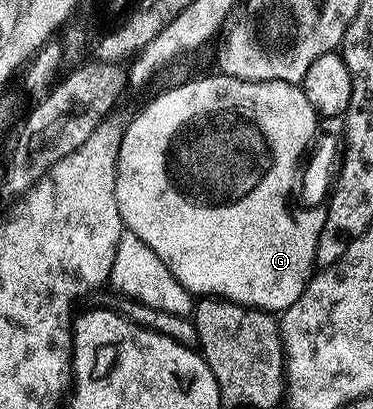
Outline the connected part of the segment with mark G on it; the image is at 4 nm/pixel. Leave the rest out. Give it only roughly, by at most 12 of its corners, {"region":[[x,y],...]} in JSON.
{"region":[[214,73],[128,120],[124,230],[195,297],[315,274],[296,83]]}

